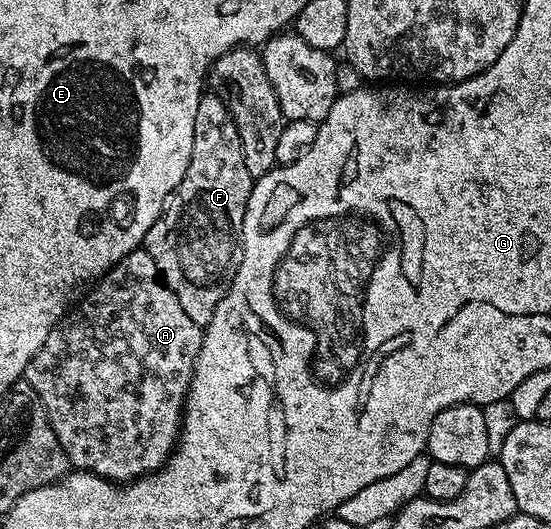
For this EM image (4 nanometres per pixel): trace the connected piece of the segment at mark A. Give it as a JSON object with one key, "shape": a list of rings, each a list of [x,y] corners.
{"shape":[[[144,248],[128,252],[124,260],[117,262],[101,280],[94,283],[89,293],[55,324],[52,332],[48,332],[48,340],[44,340],[44,348],[40,348],[36,356],[32,356],[32,360],[26,365],[24,375],[25,385],[31,386],[36,396],[40,396],[40,404],[44,404],[44,412],[48,412],[52,432],[56,432],[56,440],[60,440],[60,448],[64,448],[71,467],[106,478],[109,482],[125,484],[136,478],[142,478],[145,474],[152,474],[166,465],[166,461],[178,444],[182,408],[186,405],[186,393],[190,390],[190,378],[194,375],[194,361],[200,352],[202,331],[203,327],[189,318],[188,312],[180,308],[180,300],[176,300],[174,293],[163,284],[158,276],[156,260],[152,260],[152,256],[148,256]]]}

